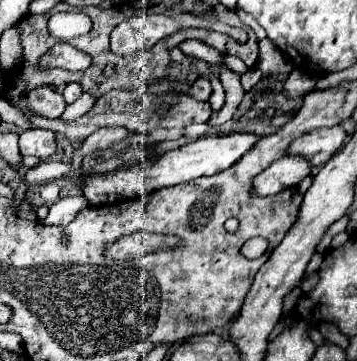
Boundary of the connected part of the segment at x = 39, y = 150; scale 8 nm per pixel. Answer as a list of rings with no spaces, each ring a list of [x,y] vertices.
[[[41,129],[23,131],[19,137],[19,149],[21,149],[21,155],[33,155],[37,159],[49,159],[57,149],[55,133],[53,131],[41,131]]]

